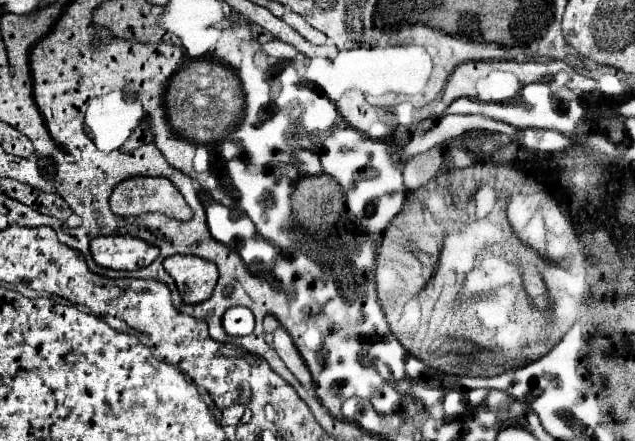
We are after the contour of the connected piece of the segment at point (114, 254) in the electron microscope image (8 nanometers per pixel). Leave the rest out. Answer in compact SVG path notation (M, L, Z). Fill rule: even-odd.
M95 236L89 248L95 264L111 270L137 270L139 262L149 266L159 256L157 246L135 236Z

